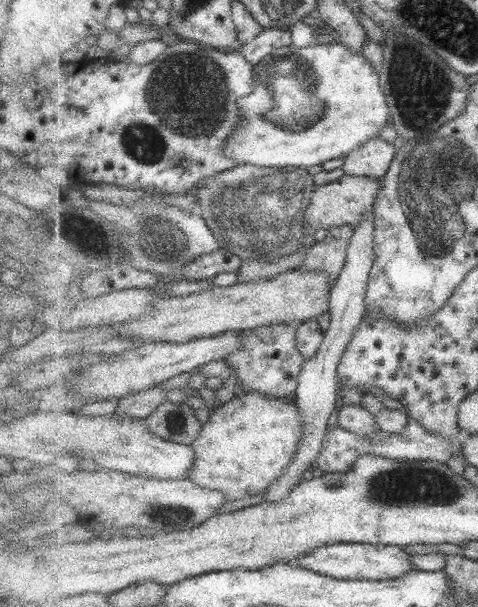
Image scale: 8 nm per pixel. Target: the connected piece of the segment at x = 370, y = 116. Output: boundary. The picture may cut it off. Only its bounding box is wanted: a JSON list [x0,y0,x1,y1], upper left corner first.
[223,41,391,171]

